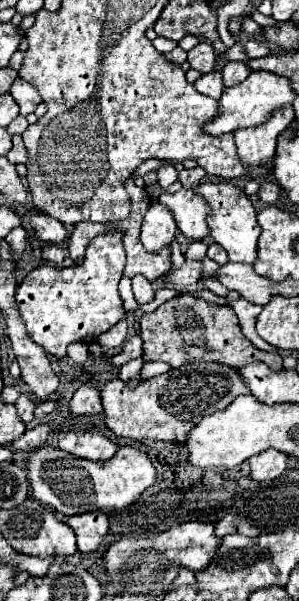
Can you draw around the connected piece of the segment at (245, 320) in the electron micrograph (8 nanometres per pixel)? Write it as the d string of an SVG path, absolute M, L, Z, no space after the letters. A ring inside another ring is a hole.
M238 298L238 300L234 300L234 302L230 302L230 306L234 308L234 312L236 312L236 316L238 316L238 320L240 320L240 326L242 326L242 332L260 348L260 350L268 350L268 352L276 352L276 348L274 346L270 346L270 344L266 344L258 334L256 334L256 330L254 330L254 324L252 324L252 314L260 314L262 312L262 306L260 304L250 304L248 300L242 300L242 298Z

